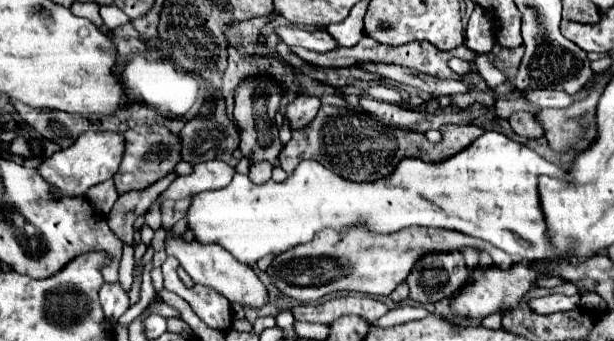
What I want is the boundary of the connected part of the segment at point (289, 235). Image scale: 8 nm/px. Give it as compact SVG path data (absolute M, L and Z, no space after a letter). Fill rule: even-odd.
M489 131L489 133L483 133L479 139L475 139L475 143L471 143L471 147L465 147L463 151L459 151L457 155L451 155L447 159L441 159L439 163L425 163L423 159L413 159L413 157L407 157L407 159L401 159L399 165L395 165L395 171L387 177L381 177L381 179L373 179L373 181L363 181L363 183L357 183L357 181L349 181L349 179L343 179L339 175L335 175L333 171L329 171L327 167L323 167L321 163L315 163L313 159L305 159L297 165L297 169L281 183L269 179L267 183L263 185L255 185L247 175L239 175L235 173L233 181L223 187L223 189L217 189L217 191L203 191L203 193L197 193L191 197L191 205L189 209L185 211L185 219L187 219L187 229L195 235L195 241L197 243L217 243L221 247L225 247L237 261L241 263L257 263L257 259L265 257L265 255L279 255L295 245L301 245L301 243L307 243L315 237L315 233L319 233L321 229L329 227L333 231L343 231L347 227L355 227L355 225L363 225L367 227L369 231L375 231L375 233L395 233L395 231L401 231L405 227L413 227L413 225L423 225L423 227L441 227L441 229L455 229L459 233L465 233L465 235L471 235L471 237L479 237L479 239L485 239L489 243L493 243L495 247L507 251L509 255L519 255L519 257L531 257L531 259L545 259L545 257L551 257L551 245L545 237L545 221L543 221L543 213L539 209L539 195L537 195L537 175L551 175L551 177L557 177L557 179L567 179L567 173L563 169L559 169L557 165L545 161L541 155L537 155L533 149L529 149L527 145L523 143L517 143L513 139L509 139L507 135L499 133L499 131ZM513 233L517 233L519 237L523 237L525 241L529 241L533 247L531 249L525 249L517 243L517 239L513 239Z

